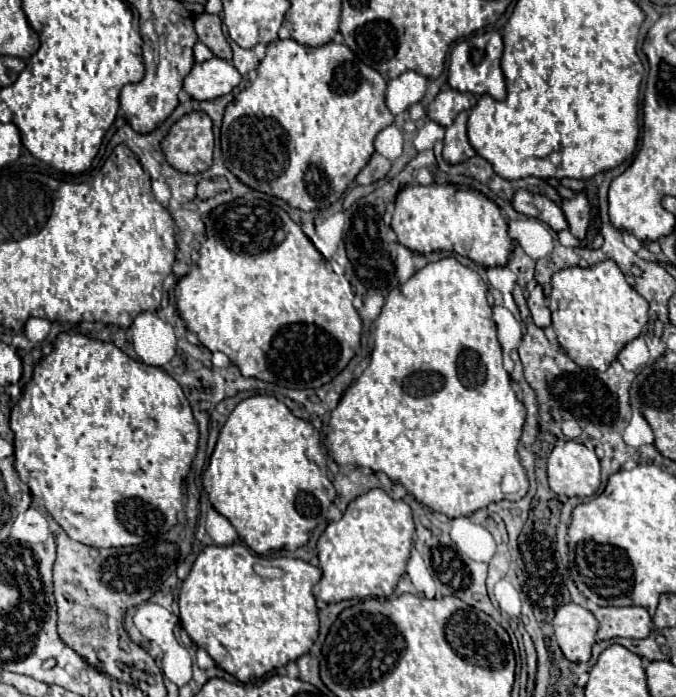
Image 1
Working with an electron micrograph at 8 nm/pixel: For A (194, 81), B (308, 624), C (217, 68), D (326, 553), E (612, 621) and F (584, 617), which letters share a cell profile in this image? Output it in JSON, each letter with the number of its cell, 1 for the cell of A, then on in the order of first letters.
{"A":1,"B":2,"C":1,"D":3,"E":4,"F":5}

